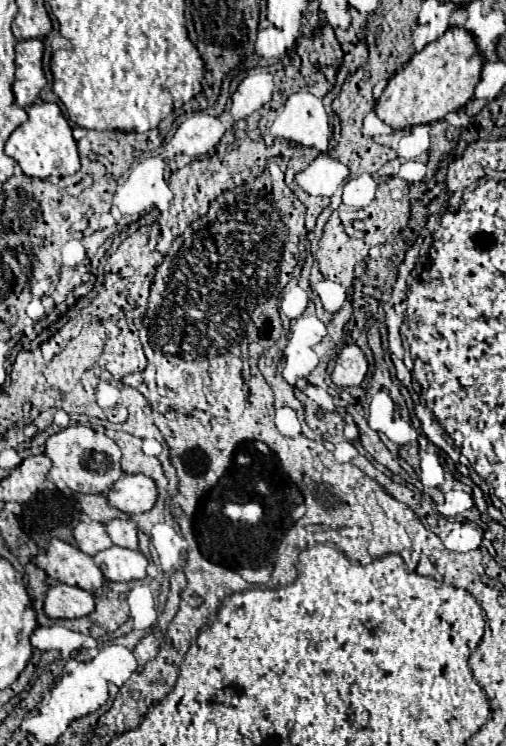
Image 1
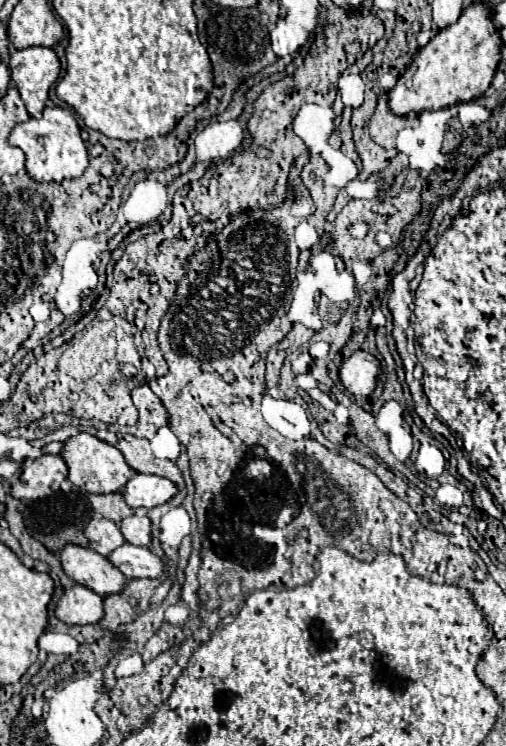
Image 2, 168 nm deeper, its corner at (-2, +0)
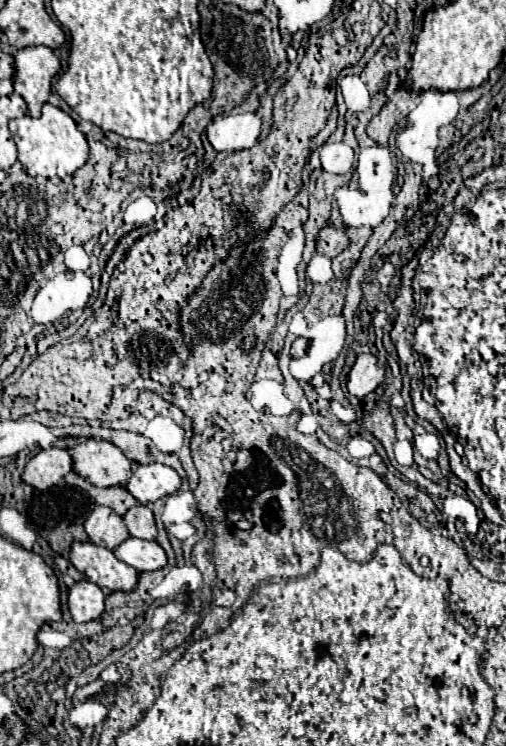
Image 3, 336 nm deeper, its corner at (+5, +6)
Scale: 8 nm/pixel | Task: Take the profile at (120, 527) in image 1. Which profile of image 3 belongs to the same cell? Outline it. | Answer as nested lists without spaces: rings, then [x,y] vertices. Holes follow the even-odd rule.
[[[143,504],[133,506],[123,518],[125,518],[125,524],[127,524],[131,536],[141,538],[141,540],[155,540],[157,538],[155,518],[147,506],[143,506]]]

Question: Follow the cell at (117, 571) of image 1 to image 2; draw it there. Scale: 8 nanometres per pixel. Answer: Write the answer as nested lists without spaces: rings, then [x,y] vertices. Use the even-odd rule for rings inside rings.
[[[122,544],[116,548],[108,560],[126,576],[126,578],[158,578],[162,574],[162,560],[148,548]]]

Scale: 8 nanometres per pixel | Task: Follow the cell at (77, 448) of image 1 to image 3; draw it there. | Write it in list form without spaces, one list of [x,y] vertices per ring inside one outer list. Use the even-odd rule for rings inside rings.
[[[89,438],[71,450],[75,472],[95,486],[125,486],[133,462],[107,440]]]

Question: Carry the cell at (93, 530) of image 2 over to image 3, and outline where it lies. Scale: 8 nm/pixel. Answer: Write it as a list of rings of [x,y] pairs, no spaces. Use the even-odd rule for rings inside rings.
[[[97,506],[85,520],[85,530],[93,544],[115,550],[123,540],[129,538],[129,530],[123,522],[123,516],[113,512],[107,506]]]

